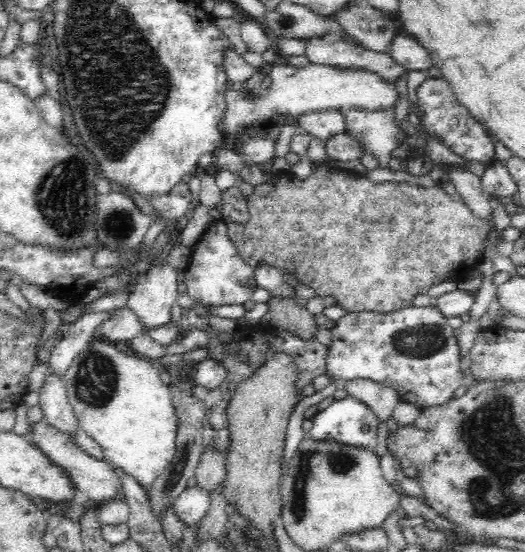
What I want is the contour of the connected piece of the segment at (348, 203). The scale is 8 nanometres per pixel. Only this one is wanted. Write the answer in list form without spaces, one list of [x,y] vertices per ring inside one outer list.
[[[317,165],[311,174],[304,179],[299,179],[297,175],[291,172],[273,175],[265,184],[259,184],[254,188],[251,196],[245,197],[247,202],[247,222],[239,223],[229,220],[226,222],[227,234],[233,246],[239,251],[247,266],[253,271],[257,266],[266,264],[282,273],[287,272],[289,276],[293,276],[297,282],[301,282],[303,286],[309,286],[314,290],[314,294],[321,298],[332,296],[335,302],[343,307],[348,313],[377,312],[391,313],[401,310],[406,306],[410,306],[410,302],[414,296],[425,295],[426,292],[435,284],[440,282],[455,282],[462,280],[468,275],[472,269],[481,261],[483,250],[487,248],[489,242],[489,234],[494,230],[494,218],[482,218],[472,213],[472,208],[468,206],[466,200],[459,195],[451,196],[446,194],[442,187],[427,188],[423,185],[413,185],[405,181],[386,181],[373,182],[365,177],[365,174],[358,174],[353,170],[344,171],[337,168],[331,168],[327,165]]]

